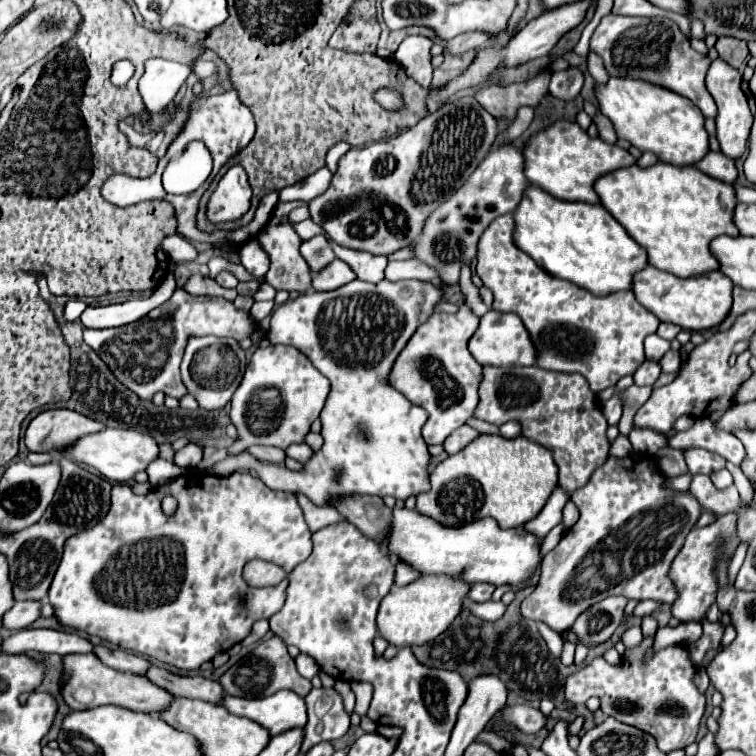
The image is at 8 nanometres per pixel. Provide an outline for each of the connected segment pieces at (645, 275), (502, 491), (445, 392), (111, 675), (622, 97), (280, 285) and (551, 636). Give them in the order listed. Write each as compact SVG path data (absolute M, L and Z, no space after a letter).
M647 266L633 276L633 294L639 304L645 304L645 308L653 312L661 322L673 322L691 332L715 328L717 324L721 324L733 302L731 292L731 280L727 280L727 276L723 276L723 272L719 270L697 274L691 278L677 278L669 272Z
M479 434L471 444L467 444L467 448L453 456L447 456L437 464L437 468L429 474L431 490L417 496L417 510L445 526L463 526L485 516L495 518L501 528L523 526L527 520L537 516L537 512L543 508L553 488L557 486L557 464L551 456L551 450L533 442L535 440L529 440L525 436L503 438L501 434Z
M461 306L455 314L433 314L417 328L391 368L389 384L429 414L423 426L427 444L443 444L445 438L475 412L481 364L471 356L467 342L477 326L479 318L467 306Z
M91 652L89 654L67 654L67 656L63 656L63 668L59 672L59 678L65 680L63 686L59 688L59 694L71 710L89 710L89 708L113 704L113 706L135 710L135 712L159 714L173 700L173 696L167 694L167 690L155 686L145 676L113 670L113 668L105 666Z
M609 76L605 84L595 84L595 96L601 114L613 122L617 136L629 140L641 152L655 152L659 160L679 166L691 166L709 152L703 114L691 100L667 88L647 84L645 80Z
M269 224L261 234L259 242L271 258L267 282L275 290L297 290L307 292L311 288L311 270L299 254L301 238L287 224Z
M539 622L539 624L537 624L537 628L539 628L539 632L541 632L543 640L547 642L547 646L549 646L551 654L559 658L559 654L561 654L561 646L563 646L561 634L559 634L559 632L555 632L555 630L551 630L551 628L547 628L547 624L543 624L543 622Z

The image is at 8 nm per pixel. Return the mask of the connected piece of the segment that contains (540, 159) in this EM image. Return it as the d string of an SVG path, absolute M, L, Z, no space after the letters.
M557 120L545 130L533 134L523 148L525 176L531 184L547 190L555 198L569 202L589 202L599 204L599 196L593 190L593 182L617 168L635 164L635 158L619 148L617 144L607 144L601 138L589 138L589 134L577 124L567 120Z

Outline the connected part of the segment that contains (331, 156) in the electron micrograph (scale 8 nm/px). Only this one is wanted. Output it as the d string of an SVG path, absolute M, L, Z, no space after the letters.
M337 142L329 152L327 152L327 166L331 166L329 170L337 170L337 162L339 162L339 158L349 150L351 146L347 144L347 142Z

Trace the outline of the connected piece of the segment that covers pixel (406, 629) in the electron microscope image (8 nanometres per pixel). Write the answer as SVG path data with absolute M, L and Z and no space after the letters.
M423 574L407 586L393 586L379 606L379 634L397 648L425 644L433 640L455 620L455 616L459 616L469 588L471 584L467 584L465 580L435 574Z

